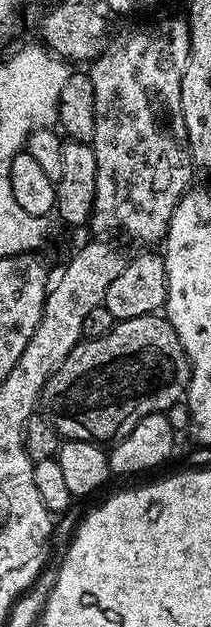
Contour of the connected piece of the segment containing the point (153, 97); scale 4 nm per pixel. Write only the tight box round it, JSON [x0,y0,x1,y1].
[88,18,194,245]

